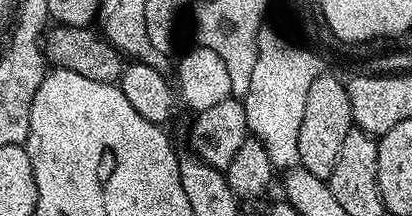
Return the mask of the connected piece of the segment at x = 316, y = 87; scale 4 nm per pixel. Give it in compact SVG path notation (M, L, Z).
M322 73L319 77L315 77L307 93L307 105L303 105L303 121L299 121L297 145L300 166L315 173L315 177L328 180L331 169L335 167L339 149L343 146L343 140L352 130L354 126L351 101L347 97L345 83L329 73Z

